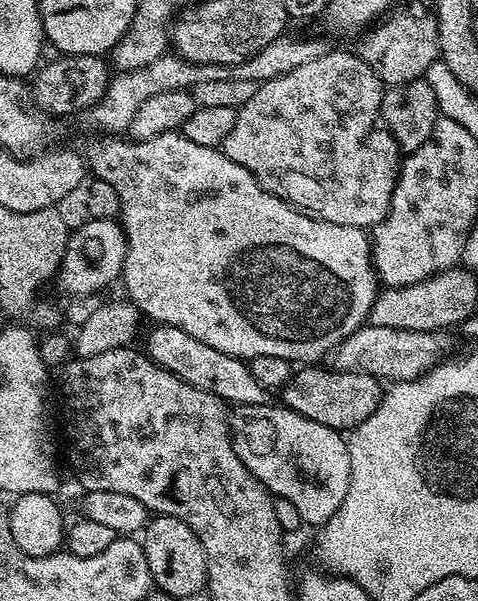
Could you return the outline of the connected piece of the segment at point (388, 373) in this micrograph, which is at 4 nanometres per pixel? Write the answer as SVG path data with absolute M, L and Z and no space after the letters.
M365 324L334 349L330 362L337 372L372 374L393 383L417 380L453 353L454 340L451 336L444 330L410 331Z

